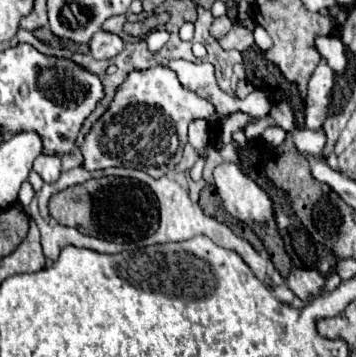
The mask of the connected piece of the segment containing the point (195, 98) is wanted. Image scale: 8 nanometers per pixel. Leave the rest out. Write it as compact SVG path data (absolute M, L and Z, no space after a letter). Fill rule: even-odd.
M155 65L143 71L133 69L117 87L107 111L93 123L91 131L83 139L83 169L95 171L107 167L131 167L159 179L177 167L187 143L189 121L197 117L211 117L215 113L217 111L211 101L203 101L203 97L191 93L191 89L183 89L181 81L169 67Z

